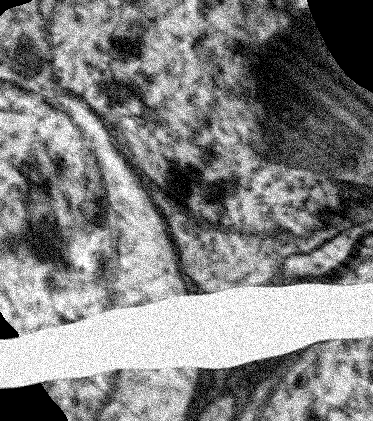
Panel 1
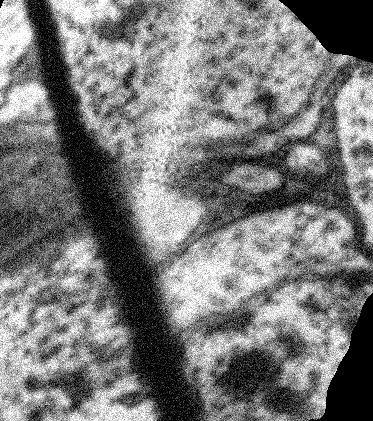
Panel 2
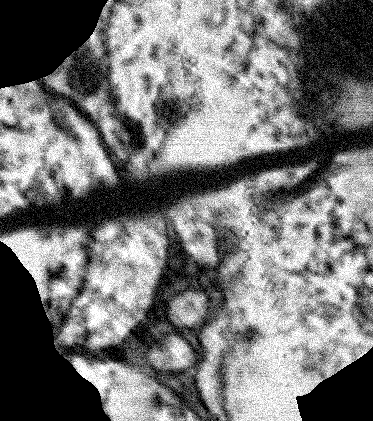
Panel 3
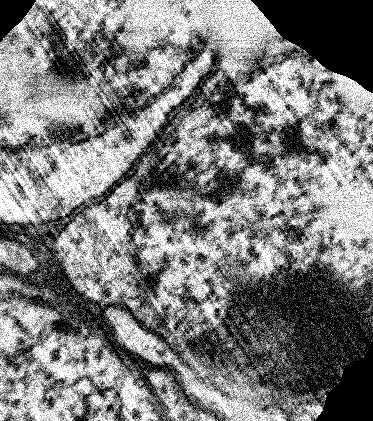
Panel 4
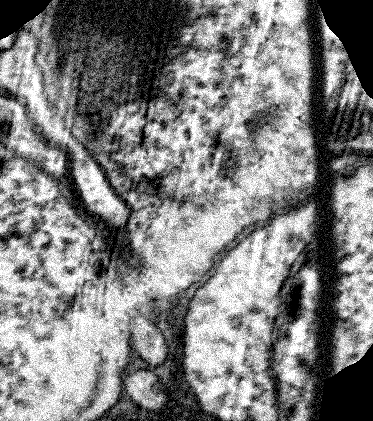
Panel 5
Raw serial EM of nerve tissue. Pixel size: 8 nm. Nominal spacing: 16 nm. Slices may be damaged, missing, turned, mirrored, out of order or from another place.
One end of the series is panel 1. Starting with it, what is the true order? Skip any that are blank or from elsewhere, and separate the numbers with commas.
1, 3, 5, 4, 2

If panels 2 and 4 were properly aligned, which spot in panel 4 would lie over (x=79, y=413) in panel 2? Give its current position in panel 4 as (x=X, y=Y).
(x=297, y=112)

